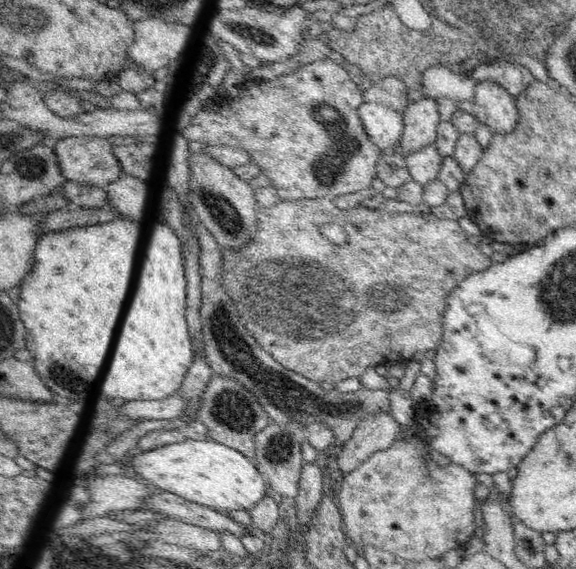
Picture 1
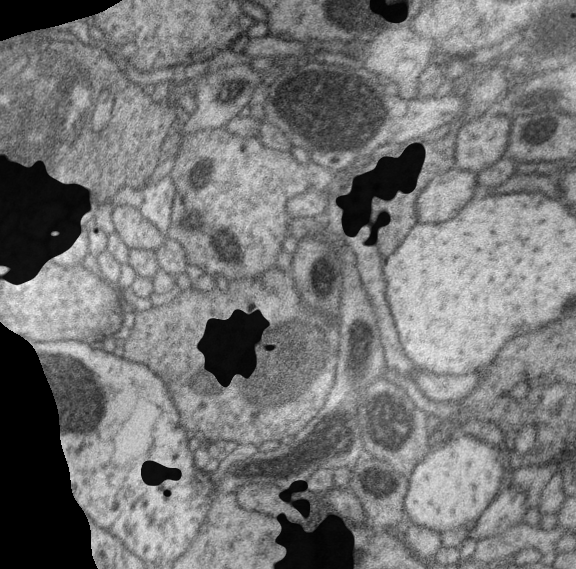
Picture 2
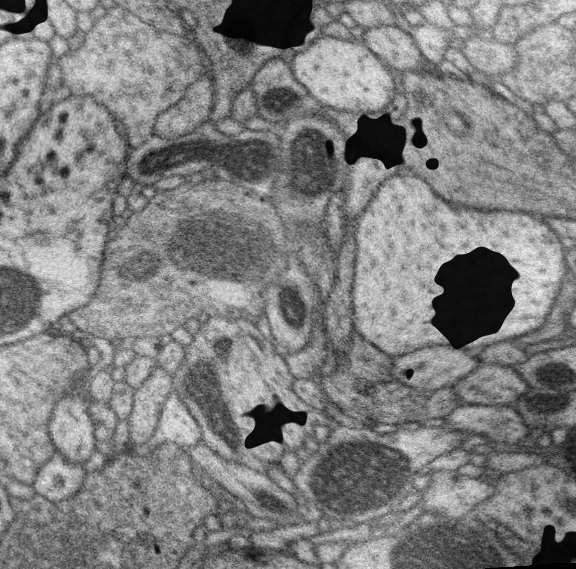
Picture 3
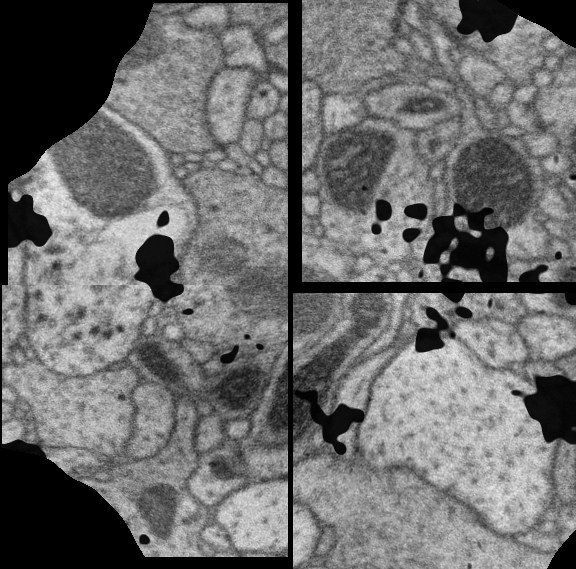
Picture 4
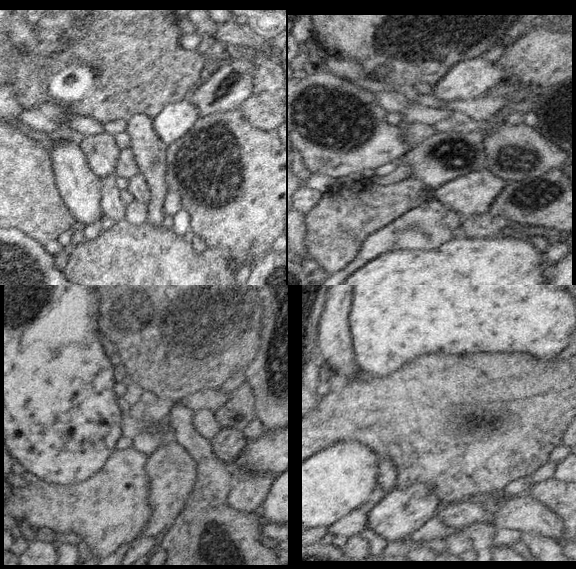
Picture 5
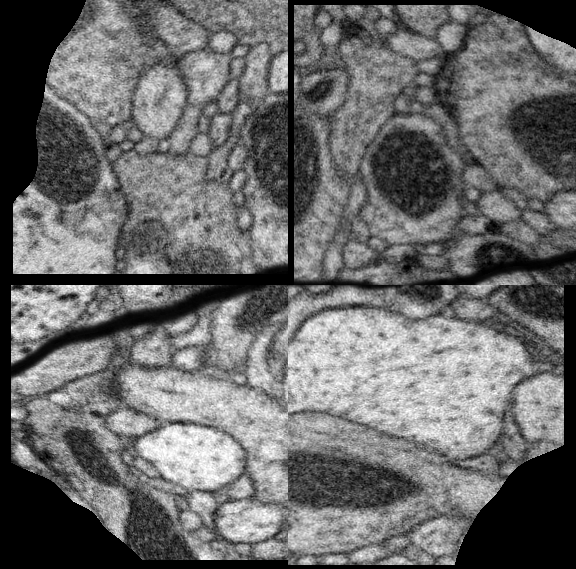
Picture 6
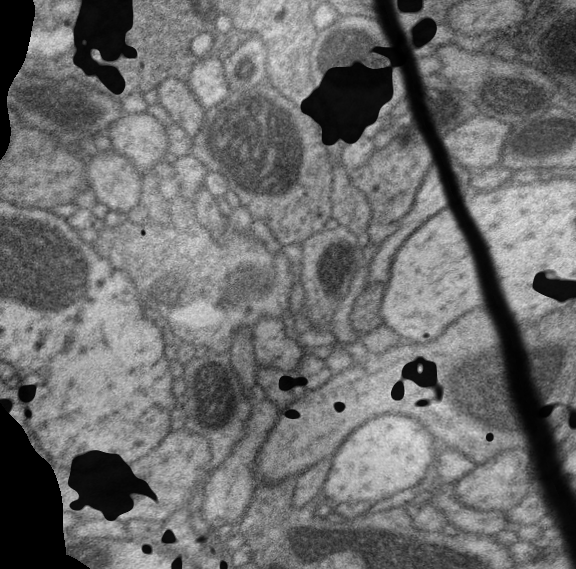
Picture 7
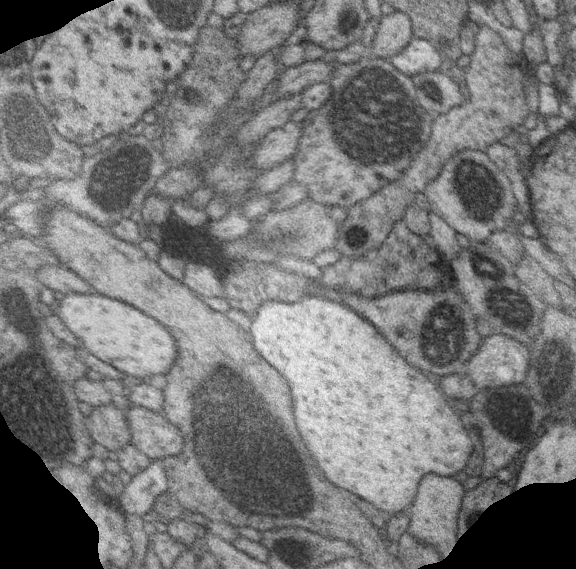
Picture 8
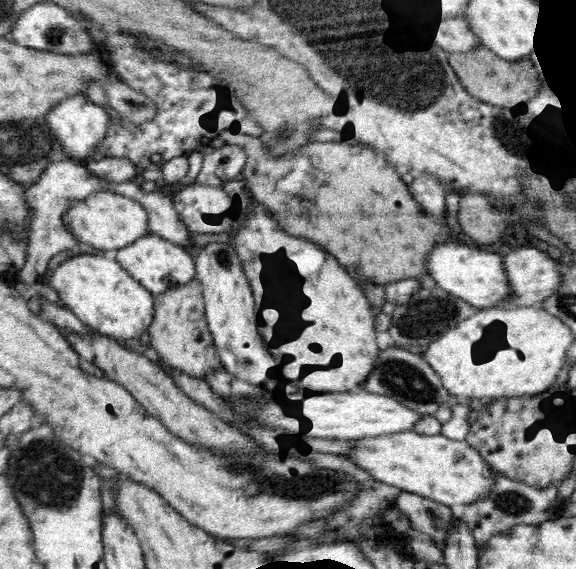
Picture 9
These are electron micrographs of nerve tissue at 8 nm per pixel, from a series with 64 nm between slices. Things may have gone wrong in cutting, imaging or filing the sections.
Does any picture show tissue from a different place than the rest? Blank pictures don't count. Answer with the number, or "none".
9

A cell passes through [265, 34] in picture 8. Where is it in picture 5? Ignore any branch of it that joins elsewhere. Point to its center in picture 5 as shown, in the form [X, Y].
[81, 189]

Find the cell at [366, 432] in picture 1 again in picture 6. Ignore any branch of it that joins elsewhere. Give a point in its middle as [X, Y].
[69, 356]

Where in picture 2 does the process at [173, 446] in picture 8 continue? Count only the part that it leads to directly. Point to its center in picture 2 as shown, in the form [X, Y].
[508, 510]

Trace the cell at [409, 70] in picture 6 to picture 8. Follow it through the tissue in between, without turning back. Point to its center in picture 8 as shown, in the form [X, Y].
[497, 102]

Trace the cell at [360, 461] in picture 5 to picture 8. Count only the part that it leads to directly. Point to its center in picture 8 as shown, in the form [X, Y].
[134, 343]

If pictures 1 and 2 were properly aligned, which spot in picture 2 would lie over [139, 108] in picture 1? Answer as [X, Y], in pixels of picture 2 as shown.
[428, 102]

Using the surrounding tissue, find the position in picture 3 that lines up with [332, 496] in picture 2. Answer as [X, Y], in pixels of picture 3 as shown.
[240, 107]

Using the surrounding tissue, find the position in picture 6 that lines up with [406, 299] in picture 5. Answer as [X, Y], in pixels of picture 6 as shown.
[340, 372]

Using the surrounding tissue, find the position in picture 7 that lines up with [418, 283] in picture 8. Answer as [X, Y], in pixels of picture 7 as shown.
[408, 172]

